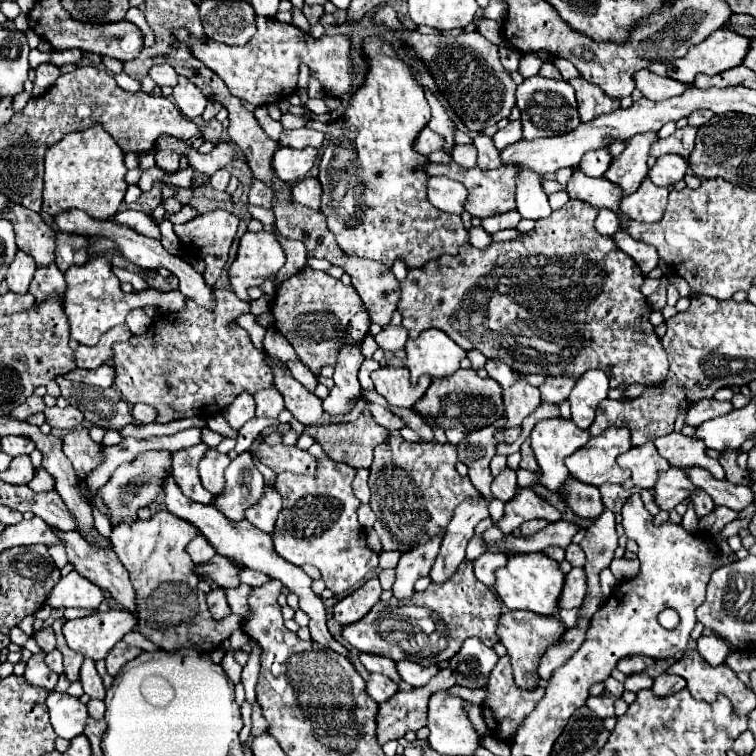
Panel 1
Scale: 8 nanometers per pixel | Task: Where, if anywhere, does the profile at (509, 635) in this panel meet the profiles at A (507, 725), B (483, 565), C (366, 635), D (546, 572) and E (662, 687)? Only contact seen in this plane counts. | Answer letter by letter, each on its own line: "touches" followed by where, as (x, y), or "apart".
A: touches (513, 677)
B: apart
C: touches (496, 628)
D: touches (533, 612)
E: apart

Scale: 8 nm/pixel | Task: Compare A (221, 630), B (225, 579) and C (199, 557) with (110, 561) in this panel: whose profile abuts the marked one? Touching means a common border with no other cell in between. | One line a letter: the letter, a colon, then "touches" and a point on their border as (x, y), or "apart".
A: touches (129, 579)
B: apart
C: apart

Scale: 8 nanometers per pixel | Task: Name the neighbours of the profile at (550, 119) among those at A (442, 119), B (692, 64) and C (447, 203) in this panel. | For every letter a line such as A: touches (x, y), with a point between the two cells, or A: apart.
A: apart
B: apart
C: apart

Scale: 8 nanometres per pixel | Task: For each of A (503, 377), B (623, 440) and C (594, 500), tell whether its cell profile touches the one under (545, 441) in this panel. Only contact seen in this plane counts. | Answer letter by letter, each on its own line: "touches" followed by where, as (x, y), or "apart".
A: apart
B: touches (571, 454)
C: touches (563, 484)

